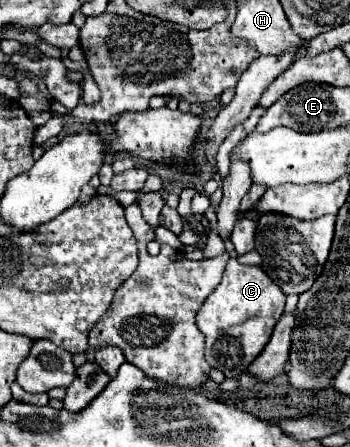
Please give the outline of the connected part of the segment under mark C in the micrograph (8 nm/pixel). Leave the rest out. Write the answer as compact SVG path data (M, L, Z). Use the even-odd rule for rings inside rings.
M235 258L227 262L221 284L207 296L197 314L197 326L205 334L205 358L227 378L239 376L259 356L271 338L273 326L285 308L283 290L259 268L239 264Z

